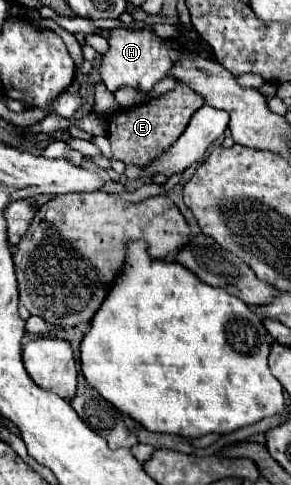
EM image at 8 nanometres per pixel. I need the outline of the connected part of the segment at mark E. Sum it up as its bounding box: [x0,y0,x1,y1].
[107,86,203,166]

